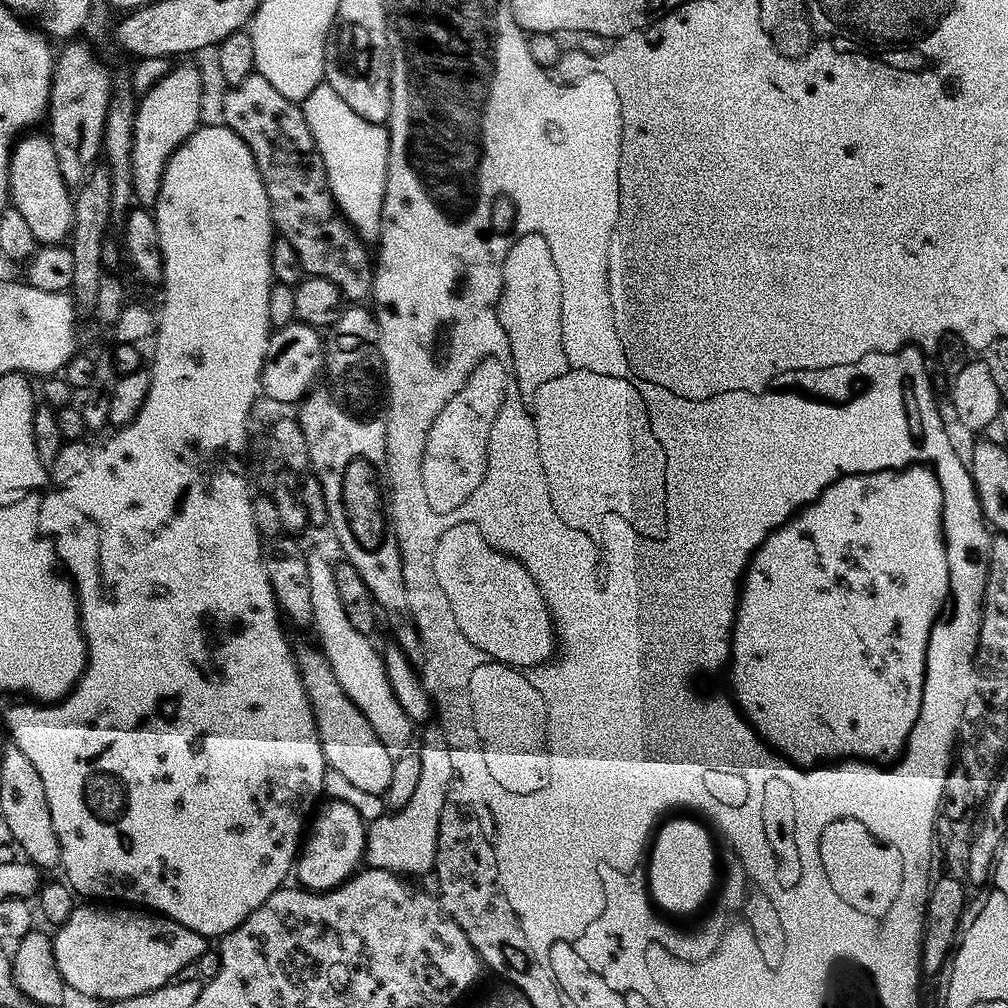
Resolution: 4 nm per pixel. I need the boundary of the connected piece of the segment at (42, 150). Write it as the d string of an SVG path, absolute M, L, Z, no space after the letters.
M36 134L21 135L12 145L12 157L8 160L10 204L26 218L36 241L44 246L56 246L69 239L74 196L70 185L62 178L62 170L58 170L58 154L54 154L52 139L47 134L32 135Z

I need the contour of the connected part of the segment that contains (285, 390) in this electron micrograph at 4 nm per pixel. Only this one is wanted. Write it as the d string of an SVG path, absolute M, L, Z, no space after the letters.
M293 322L275 329L269 335L268 349L264 355L264 369L260 375L263 395L280 404L292 404L304 399L317 383L324 367L324 345L321 333L308 324Z

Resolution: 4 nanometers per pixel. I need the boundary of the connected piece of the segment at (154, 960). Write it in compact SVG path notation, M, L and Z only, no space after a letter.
M77 906L70 918L59 925L51 937L57 970L73 993L76 991L84 996L101 996L104 1002L146 994L150 990L158 990L163 984L173 983L183 973L180 971L187 964L195 965L206 949L205 937L166 916L137 910L132 906L88 907L92 908Z

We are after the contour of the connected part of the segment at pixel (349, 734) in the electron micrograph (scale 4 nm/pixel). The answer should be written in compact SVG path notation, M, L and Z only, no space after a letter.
M319 647L304 648L301 652L299 649L295 658L308 701L312 703L325 765L331 771L333 768L350 787L368 796L383 797L384 791L390 786L394 757L387 752L386 746L382 746L378 734L374 734L362 710L358 710L358 706L354 706L354 702L350 702L350 698L338 686L338 680L330 670L330 662Z

